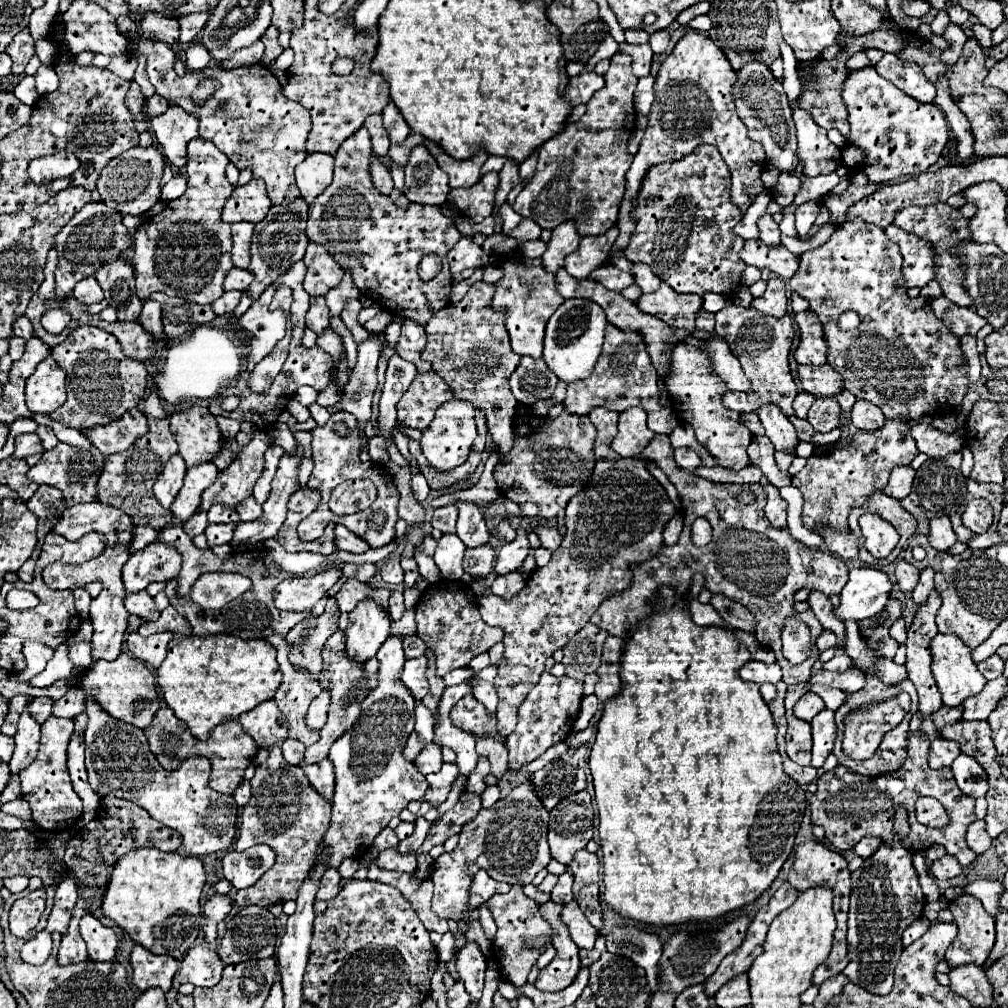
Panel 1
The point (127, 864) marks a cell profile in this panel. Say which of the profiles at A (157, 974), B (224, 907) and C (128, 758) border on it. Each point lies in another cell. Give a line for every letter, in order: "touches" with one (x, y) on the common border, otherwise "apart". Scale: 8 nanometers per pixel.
A: touches (157, 954)
B: touches (202, 919)
C: touches (188, 855)

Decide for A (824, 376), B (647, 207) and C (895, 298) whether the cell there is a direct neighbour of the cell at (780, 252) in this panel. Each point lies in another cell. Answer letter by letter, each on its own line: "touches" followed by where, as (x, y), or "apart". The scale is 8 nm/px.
A: apart
B: touches (740, 255)
C: touches (796, 269)

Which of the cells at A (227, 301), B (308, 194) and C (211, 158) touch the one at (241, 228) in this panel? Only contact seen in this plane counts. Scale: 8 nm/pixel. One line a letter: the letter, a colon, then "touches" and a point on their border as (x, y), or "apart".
A: apart
B: apart
C: touches (231, 245)

